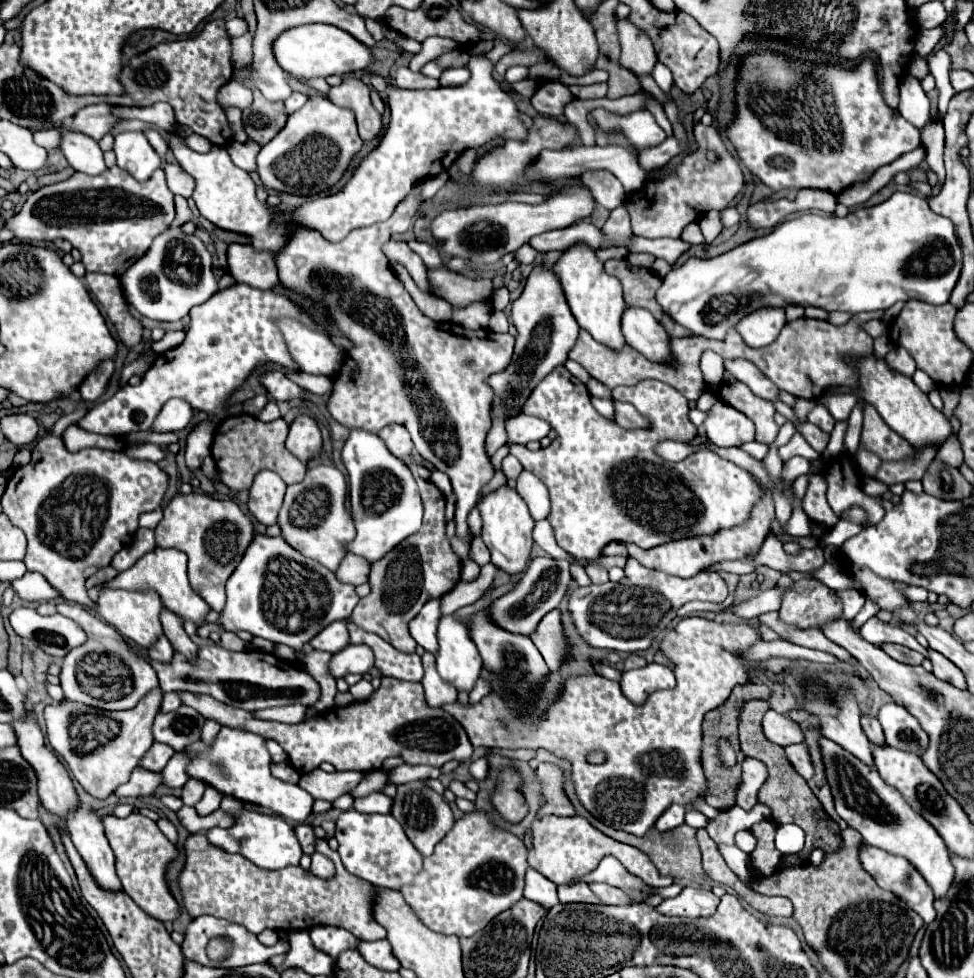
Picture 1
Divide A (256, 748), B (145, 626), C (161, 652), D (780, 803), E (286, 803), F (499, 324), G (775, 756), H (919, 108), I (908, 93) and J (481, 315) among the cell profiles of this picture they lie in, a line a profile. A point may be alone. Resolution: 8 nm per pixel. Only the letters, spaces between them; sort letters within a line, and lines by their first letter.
A E
B
C
D G
F
H I
J

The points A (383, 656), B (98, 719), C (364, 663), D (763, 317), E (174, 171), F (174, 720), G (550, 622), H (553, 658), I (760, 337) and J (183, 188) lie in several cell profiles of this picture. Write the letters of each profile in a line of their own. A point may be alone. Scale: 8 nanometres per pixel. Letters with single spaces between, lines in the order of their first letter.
A
B
C
D I
E J
F
G H

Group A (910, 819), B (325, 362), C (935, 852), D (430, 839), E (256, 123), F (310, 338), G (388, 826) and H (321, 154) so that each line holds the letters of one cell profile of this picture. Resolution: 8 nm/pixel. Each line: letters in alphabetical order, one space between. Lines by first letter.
A C
B F
D
E
G
H

